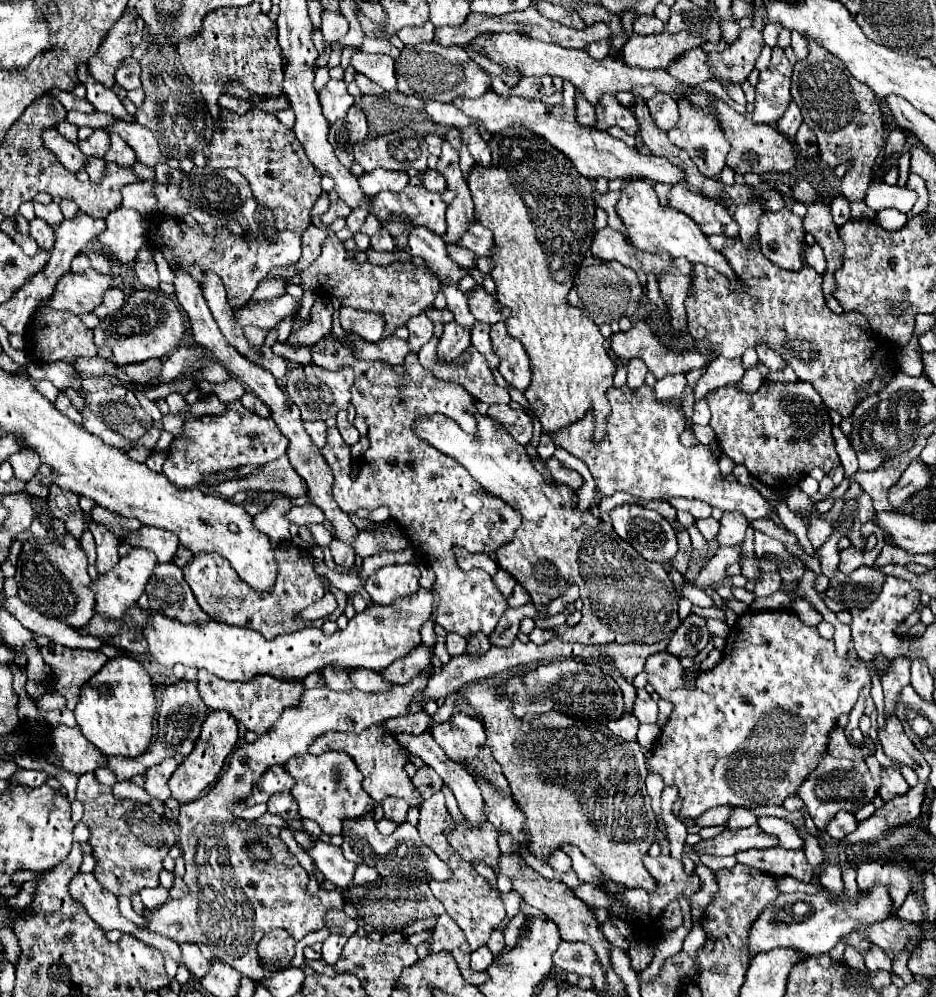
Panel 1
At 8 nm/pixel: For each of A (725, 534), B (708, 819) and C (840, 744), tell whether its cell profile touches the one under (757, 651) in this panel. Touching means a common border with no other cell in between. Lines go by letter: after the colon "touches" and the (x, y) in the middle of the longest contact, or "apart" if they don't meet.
A: apart
B: touches (711, 808)
C: touches (830, 739)

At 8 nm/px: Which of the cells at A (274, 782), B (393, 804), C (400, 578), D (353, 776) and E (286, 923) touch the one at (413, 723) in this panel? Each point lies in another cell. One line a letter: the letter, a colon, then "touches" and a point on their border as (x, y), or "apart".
A: apart
B: apart
C: apart
D: apart
E: touches (395, 717)

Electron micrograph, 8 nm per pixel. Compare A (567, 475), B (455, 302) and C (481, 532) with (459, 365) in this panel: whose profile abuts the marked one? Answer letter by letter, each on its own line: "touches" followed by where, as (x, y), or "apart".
A: apart
B: apart
C: touches (442, 379)

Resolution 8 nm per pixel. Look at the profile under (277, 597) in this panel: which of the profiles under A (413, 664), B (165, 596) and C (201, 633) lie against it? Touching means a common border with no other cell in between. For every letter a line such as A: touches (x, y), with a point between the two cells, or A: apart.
A: apart
B: touches (195, 596)
C: touches (260, 633)

